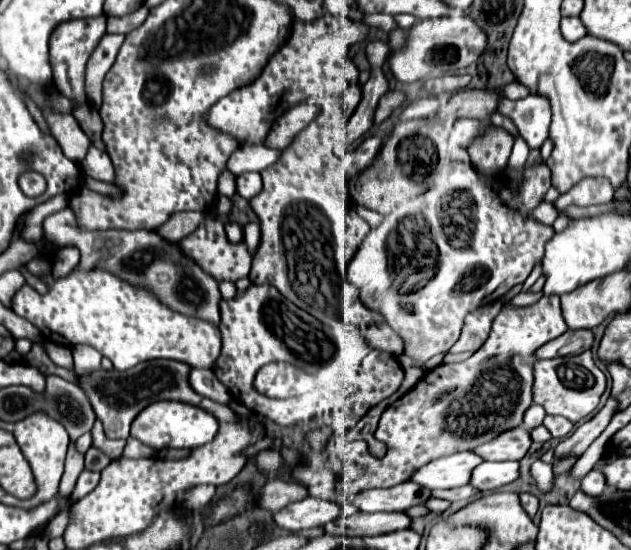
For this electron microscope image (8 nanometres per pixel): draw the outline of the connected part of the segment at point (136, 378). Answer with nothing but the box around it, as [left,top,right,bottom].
[78,359,236,439]

